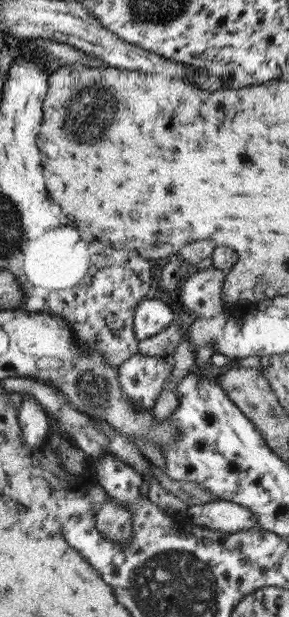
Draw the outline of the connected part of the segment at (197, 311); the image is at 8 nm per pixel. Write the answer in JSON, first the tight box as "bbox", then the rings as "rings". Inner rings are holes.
{"bbox":[179,266,231,319],"rings":[[[212,266],[201,270],[191,269],[179,285],[179,300],[196,319],[211,319],[221,314],[225,315],[231,310],[224,307],[222,298],[225,278],[225,272]]]}

